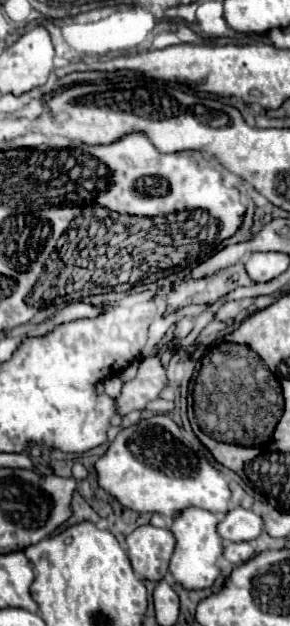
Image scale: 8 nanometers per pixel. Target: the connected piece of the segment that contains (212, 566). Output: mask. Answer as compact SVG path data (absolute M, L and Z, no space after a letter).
M187 508L181 512L181 516L177 516L173 520L171 532L175 534L177 546L175 546L175 552L169 562L169 572L175 578L175 582L179 586L183 586L185 590L211 588L221 574L217 560L223 556L225 546L223 546L219 532L217 532L217 524L219 524L217 516L207 510L201 510L201 508Z

